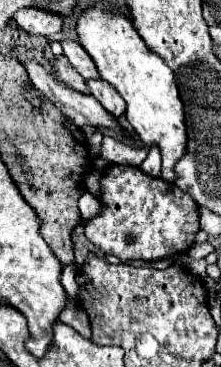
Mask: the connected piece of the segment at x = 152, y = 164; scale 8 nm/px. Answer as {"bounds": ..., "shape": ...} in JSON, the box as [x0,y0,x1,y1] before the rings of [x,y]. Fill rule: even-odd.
{"bounds":[140,149,160,177],"shape":[[[152,149],[150,155],[146,157],[146,161],[140,165],[140,169],[150,175],[150,177],[160,177],[160,151],[158,149]]]}

